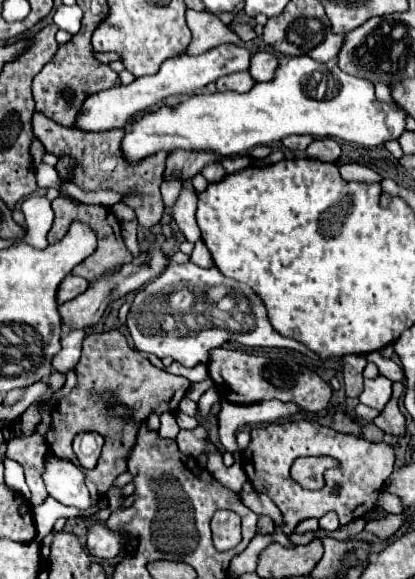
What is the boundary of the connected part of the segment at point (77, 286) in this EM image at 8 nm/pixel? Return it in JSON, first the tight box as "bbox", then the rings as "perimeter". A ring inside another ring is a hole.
{"bbox":[57,276,89,304],"perimeter":[[[67,276],[61,284],[59,284],[59,290],[57,290],[57,302],[63,304],[67,300],[73,300],[75,296],[83,294],[85,290],[89,288],[89,282],[85,278],[79,278],[79,276]]]}

